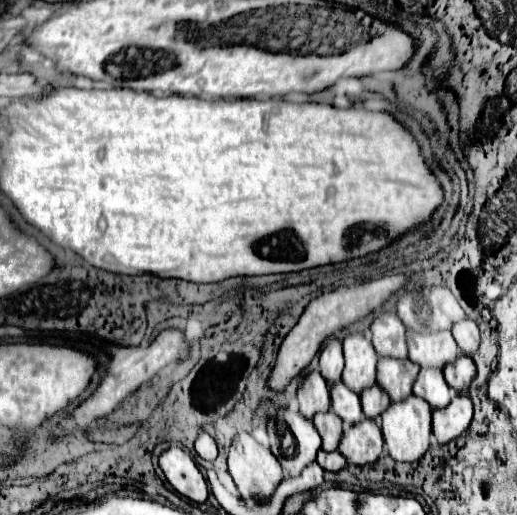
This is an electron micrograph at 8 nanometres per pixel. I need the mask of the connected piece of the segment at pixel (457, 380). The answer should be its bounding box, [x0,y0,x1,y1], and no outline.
[443,355,475,391]

